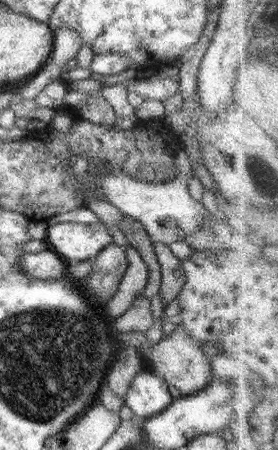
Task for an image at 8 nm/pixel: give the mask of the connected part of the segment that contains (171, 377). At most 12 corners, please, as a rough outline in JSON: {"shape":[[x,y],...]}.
{"shape":[[184,327],[155,344],[147,368],[194,396],[213,378]]}

